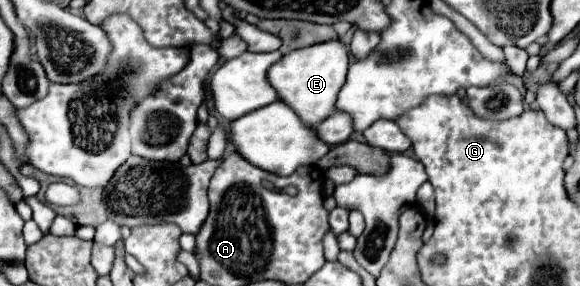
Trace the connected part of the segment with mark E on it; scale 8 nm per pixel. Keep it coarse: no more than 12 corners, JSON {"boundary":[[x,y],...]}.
{"boundary":[[340,39],[284,55],[268,81],[306,123],[336,111],[350,51]]}

